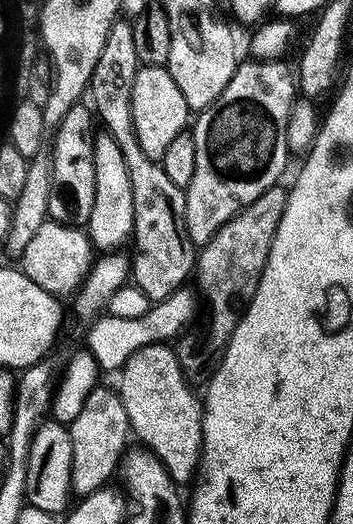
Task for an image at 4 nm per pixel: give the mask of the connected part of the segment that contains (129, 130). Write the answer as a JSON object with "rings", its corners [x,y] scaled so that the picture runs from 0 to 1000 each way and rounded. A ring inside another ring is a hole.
{"rings":[[[351,36],[329,42],[314,55],[303,74],[300,95],[289,113],[280,115],[278,128],[261,145],[255,164],[255,189],[269,218],[280,233],[295,239],[297,248],[314,256],[346,282],[346,292],[357,303],[360,323],[371,330],[374,361],[397,361],[397,353],[382,353],[385,345],[408,345],[408,330],[431,323],[445,309],[425,305],[402,277],[391,269],[388,246],[380,242],[377,227],[377,166],[380,151],[388,149],[399,130],[397,115],[388,109],[388,92],[380,84],[380,63],[371,42],[351,42]]]}

